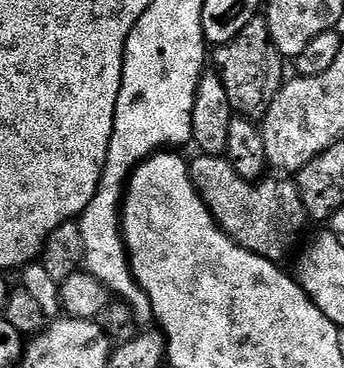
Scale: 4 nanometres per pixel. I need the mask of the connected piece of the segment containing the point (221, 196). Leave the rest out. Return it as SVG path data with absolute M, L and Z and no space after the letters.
M203 153L197 154L197 159L194 158L188 164L188 171L192 174L192 180L194 181L196 188L198 189L200 196L202 197L204 204L210 209L212 216L214 217L216 224L230 236L236 244L242 249L246 249L250 253L254 253L258 257L263 259L269 259L270 262L277 265L283 264L284 258L295 249L300 243L300 238L304 235L304 226L310 223L306 209L302 205L302 197L300 196L300 191L296 188L295 182L288 177L272 177L276 179L271 179L271 177L265 177L257 182L252 182L250 180L244 180L238 172L234 169L234 165L230 165L230 161L224 155L205 155Z

